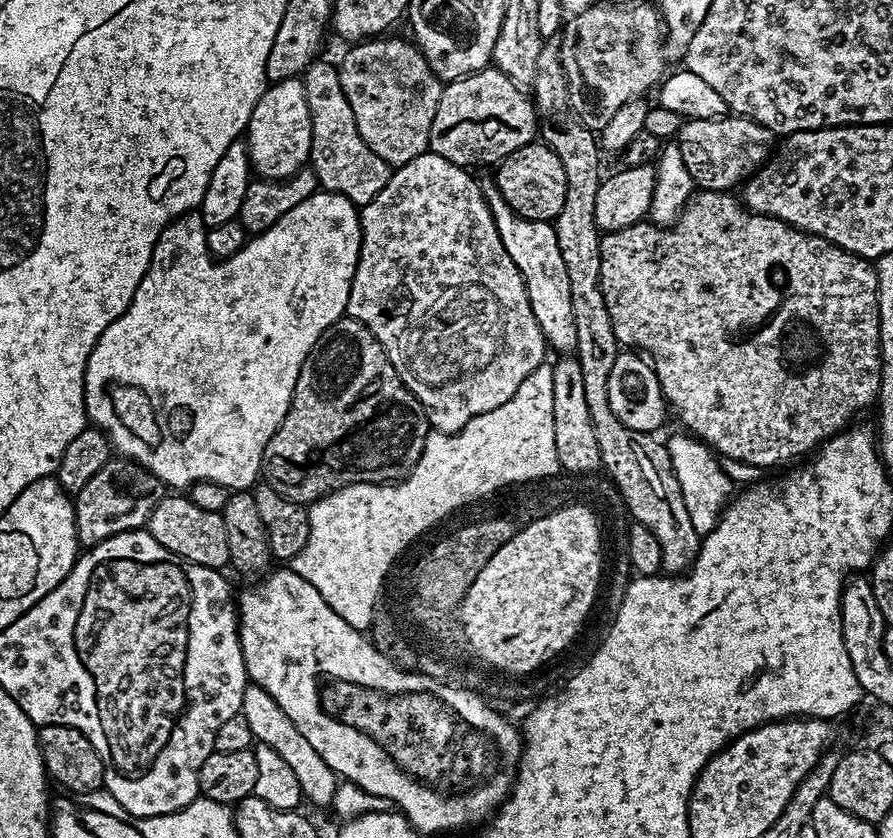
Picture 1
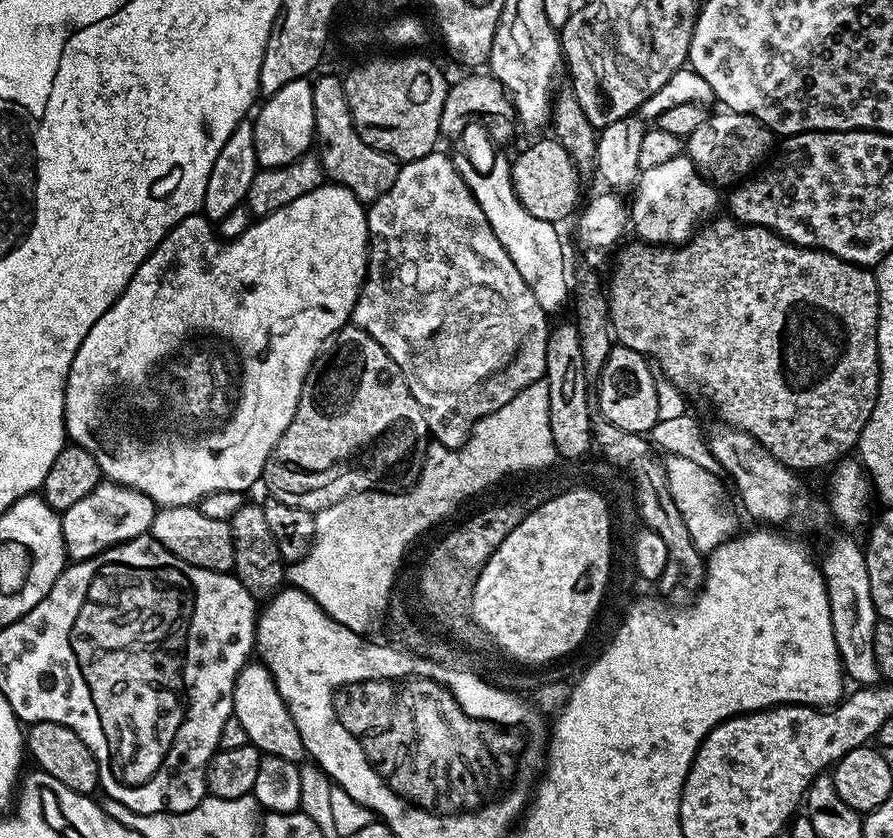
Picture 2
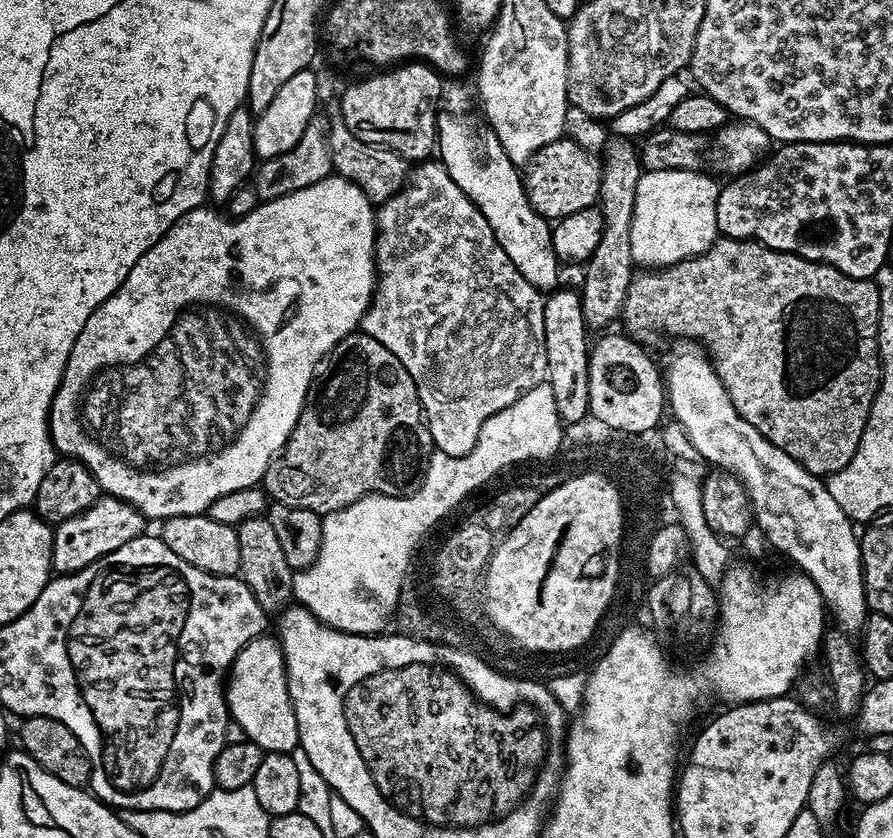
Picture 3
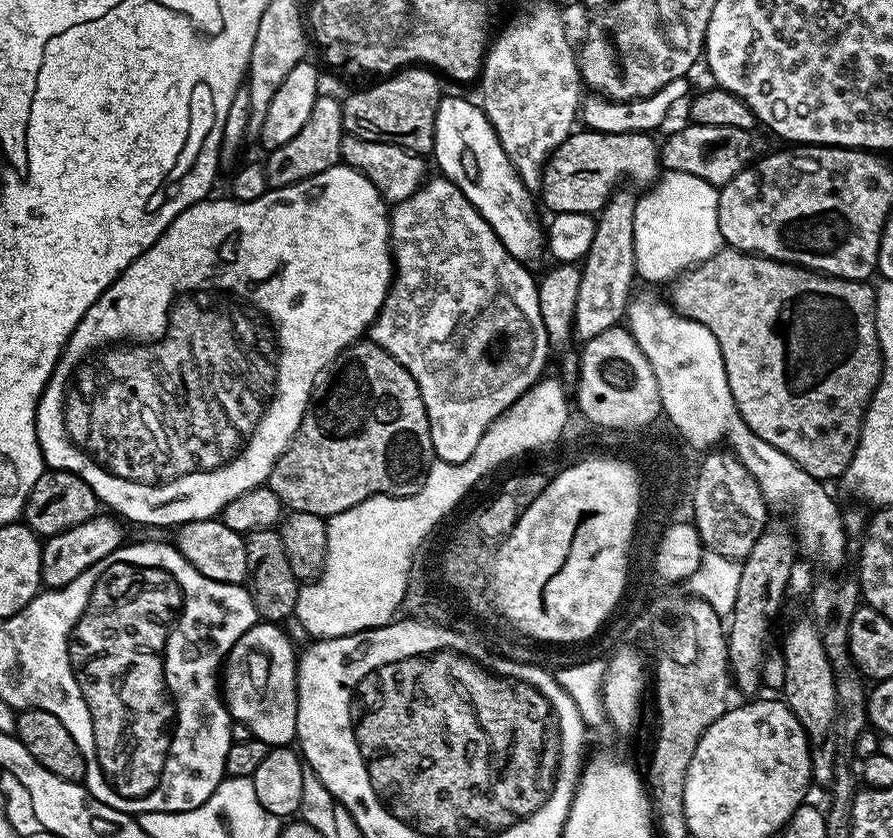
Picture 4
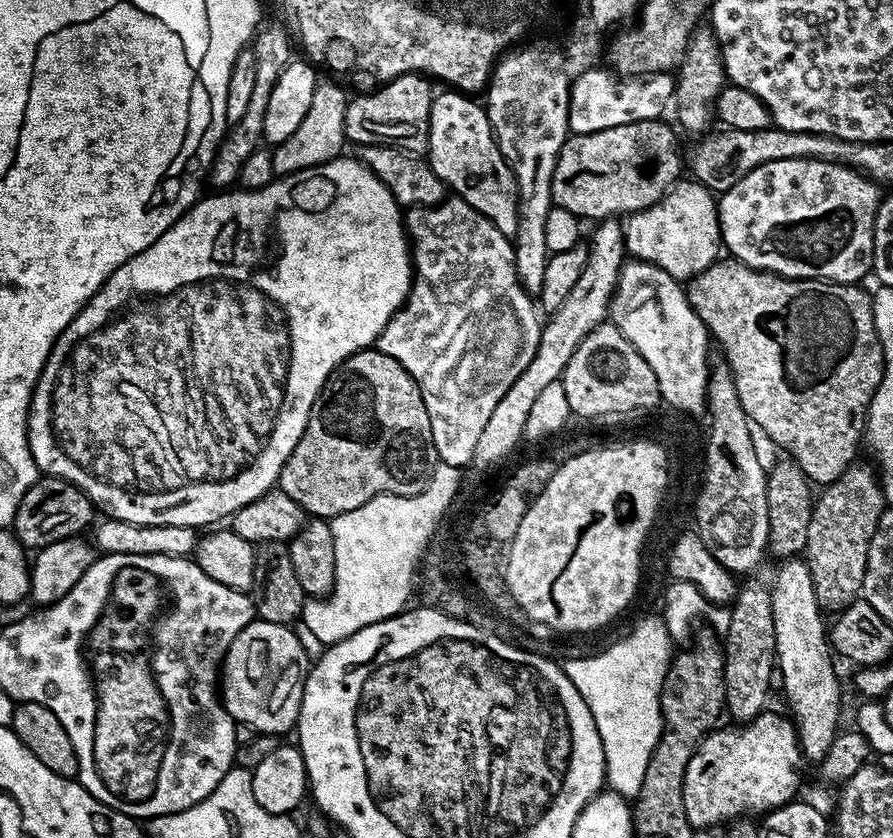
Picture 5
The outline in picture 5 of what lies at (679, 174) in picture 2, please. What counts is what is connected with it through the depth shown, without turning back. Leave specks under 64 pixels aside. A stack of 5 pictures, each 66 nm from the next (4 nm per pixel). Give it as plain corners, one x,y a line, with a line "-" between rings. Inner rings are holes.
687,179
677,181
654,206
633,213
624,226
626,250
633,259
654,264
681,282
708,269
722,250
717,199
704,184

